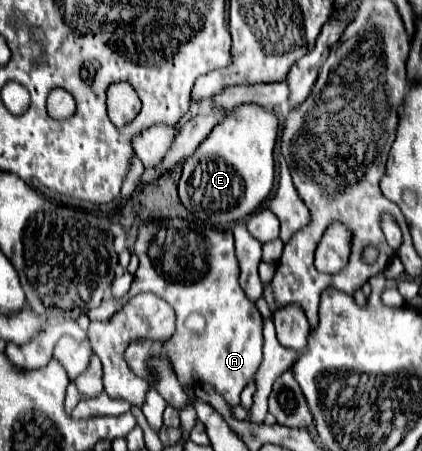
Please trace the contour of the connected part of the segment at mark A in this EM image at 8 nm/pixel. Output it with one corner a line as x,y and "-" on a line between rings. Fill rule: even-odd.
168,218
168,220
152,220
138,230
136,238
136,254
140,258
140,266
134,274
132,286
122,298
104,298
102,304
88,312
90,320
104,320
110,318
122,304
126,304
128,298
140,294
140,292
152,292
166,302
176,312
176,332
168,340
134,340
124,352
124,360
128,368
140,376
146,378
146,358
152,354
168,354
174,372
182,386
194,386
198,382
210,382
230,406
240,404
240,394
246,388
248,382
254,380
260,364
262,364
262,314
258,312
256,304
244,294
244,290
238,284
240,268
236,260
233,245
232,230
217,230
215,228
202,228
200,238
200,226
190,228
190,222
182,218

